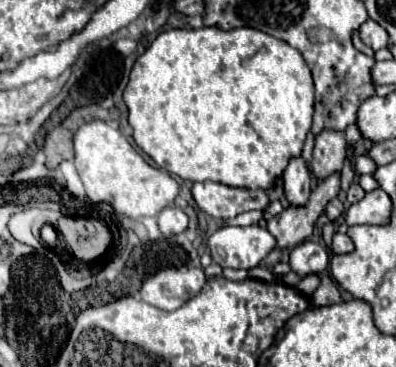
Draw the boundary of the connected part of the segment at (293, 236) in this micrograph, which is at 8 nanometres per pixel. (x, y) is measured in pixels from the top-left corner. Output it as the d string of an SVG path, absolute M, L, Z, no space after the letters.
M329 174L311 192L305 206L289 206L267 222L267 230L277 238L279 248L293 248L313 234L313 224L325 204L337 196L341 174Z

